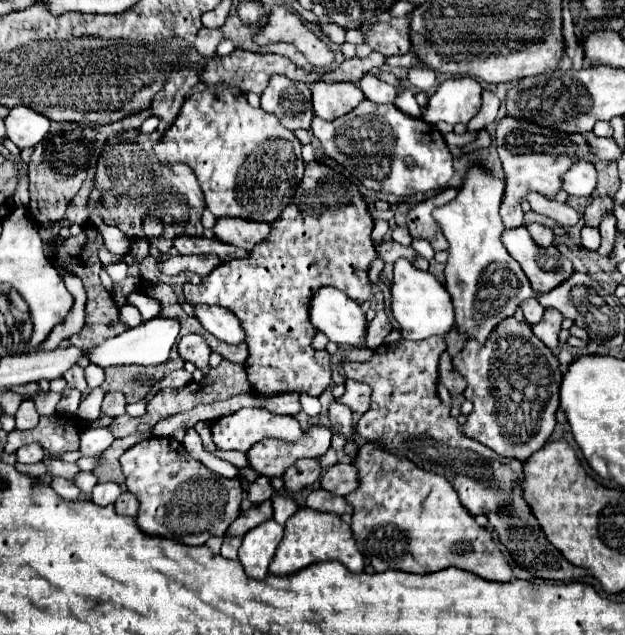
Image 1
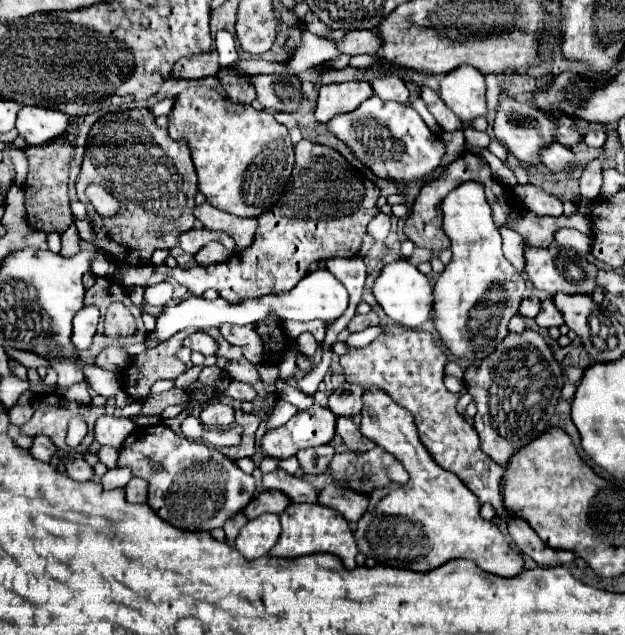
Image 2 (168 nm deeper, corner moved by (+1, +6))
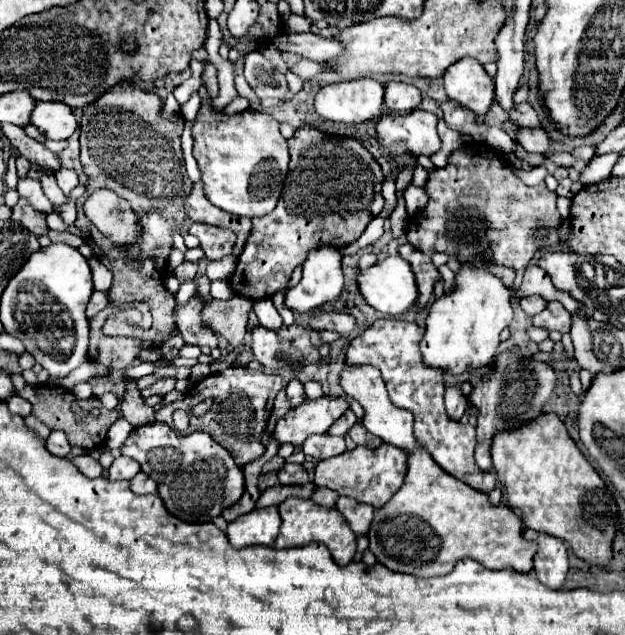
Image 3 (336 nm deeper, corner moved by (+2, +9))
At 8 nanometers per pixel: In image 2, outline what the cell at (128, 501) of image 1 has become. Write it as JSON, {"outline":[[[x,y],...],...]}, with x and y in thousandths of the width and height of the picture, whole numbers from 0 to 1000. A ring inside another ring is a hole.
{"outline":[[[210,753],[200,765],[200,784],[206,794],[226,794],[235,787],[235,759],[226,753]]]}

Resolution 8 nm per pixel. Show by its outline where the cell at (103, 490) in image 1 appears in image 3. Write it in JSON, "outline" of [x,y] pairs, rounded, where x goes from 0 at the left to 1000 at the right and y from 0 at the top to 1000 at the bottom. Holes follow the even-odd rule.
{"outline":[[[189,720],[179,735],[173,739],[173,754],[176,757],[189,757],[189,754],[211,754],[218,745],[224,742],[224,732],[221,726],[211,726],[205,720]]]}

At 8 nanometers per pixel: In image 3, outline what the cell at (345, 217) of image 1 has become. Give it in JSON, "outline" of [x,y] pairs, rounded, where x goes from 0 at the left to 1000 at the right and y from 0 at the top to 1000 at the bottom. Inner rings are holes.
{"outline":[[[480,200],[467,219],[461,219],[464,235],[464,269],[454,285],[451,317],[445,317],[442,329],[422,342],[403,345],[403,367],[390,386],[390,395],[381,408],[378,427],[368,436],[368,449],[381,465],[400,471],[422,471],[454,455],[464,443],[467,427],[486,414],[493,392],[512,386],[554,389],[566,383],[586,361],[586,354],[608,339],[614,326],[614,310],[608,304],[611,294],[611,266],[595,247],[595,241],[570,219],[550,213],[528,213],[502,200]]]}

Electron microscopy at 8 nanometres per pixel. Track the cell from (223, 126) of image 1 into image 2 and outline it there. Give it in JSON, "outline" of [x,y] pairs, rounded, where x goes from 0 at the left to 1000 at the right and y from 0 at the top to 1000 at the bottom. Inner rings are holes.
{"outline":[[[331,135],[296,139],[280,154],[277,173],[270,180],[270,214],[277,220],[299,220],[318,277],[318,302],[325,302],[331,318],[350,331],[379,340],[411,343],[418,334],[437,328],[437,321],[453,306],[456,290],[462,287],[472,255],[462,205],[453,195],[446,195],[434,176],[408,173],[402,164],[376,164],[363,151],[354,151],[347,142],[338,142]]]}

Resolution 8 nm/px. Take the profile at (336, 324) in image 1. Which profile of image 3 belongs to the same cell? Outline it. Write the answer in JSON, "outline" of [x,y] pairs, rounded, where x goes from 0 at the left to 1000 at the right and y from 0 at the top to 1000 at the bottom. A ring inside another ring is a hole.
{"outline":[[[499,392],[483,417],[483,443],[458,461],[458,483],[496,493],[522,474],[541,471],[550,455],[547,402],[541,392]]]}

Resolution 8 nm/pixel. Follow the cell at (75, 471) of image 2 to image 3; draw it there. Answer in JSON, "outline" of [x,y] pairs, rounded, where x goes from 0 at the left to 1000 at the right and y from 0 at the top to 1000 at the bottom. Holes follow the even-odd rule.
{"outline":[[[128,717],[128,720],[118,720],[118,732],[122,732],[138,751],[144,751],[144,754],[163,751],[163,745],[166,745],[163,732],[160,732],[147,717]]]}

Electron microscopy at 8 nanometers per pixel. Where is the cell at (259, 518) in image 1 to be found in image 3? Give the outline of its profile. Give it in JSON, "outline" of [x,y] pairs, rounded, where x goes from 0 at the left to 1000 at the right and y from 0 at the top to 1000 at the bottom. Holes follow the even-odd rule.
{"outline":[[[490,761],[490,764],[438,764],[438,767],[426,770],[416,780],[410,798],[419,802],[419,798],[432,798],[432,795],[448,795],[461,783],[490,783],[493,786],[502,773],[506,773],[502,761]]]}

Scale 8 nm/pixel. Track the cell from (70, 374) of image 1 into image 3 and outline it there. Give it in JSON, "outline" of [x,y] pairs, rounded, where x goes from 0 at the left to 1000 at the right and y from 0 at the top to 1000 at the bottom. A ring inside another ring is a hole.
{"outline":[[[150,458],[147,468],[144,468],[138,496],[141,496],[141,499],[150,499],[150,496],[154,496],[157,490],[163,490],[170,480],[173,480],[173,465],[170,465],[170,458]]]}

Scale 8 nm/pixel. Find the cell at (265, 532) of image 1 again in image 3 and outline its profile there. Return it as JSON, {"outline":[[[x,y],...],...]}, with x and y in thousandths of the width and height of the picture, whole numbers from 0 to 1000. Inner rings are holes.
{"outline":[[[442,798],[406,802],[390,814],[365,824],[362,846],[374,861],[394,858],[438,858],[438,849],[448,833],[448,811]]]}

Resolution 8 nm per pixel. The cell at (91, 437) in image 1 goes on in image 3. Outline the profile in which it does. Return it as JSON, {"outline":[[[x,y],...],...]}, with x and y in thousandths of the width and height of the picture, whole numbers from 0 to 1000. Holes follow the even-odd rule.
{"outline":[[[189,657],[189,663],[176,672],[176,679],[173,679],[173,694],[170,694],[170,701],[176,704],[176,707],[182,707],[182,704],[195,704],[195,698],[202,694],[202,688],[208,685],[208,679],[211,679],[211,669],[198,660],[198,657]]]}

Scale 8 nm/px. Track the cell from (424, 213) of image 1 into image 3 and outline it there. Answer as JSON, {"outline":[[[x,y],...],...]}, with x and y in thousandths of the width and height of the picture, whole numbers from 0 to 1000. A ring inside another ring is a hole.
{"outline":[[[752,225],[746,231],[730,235],[720,247],[714,263],[698,266],[688,272],[688,282],[682,288],[682,301],[688,307],[685,323],[656,345],[650,357],[653,383],[672,392],[682,402],[691,398],[717,398],[730,405],[733,411],[762,408],[778,398],[778,392],[787,398],[787,411],[797,417],[810,417],[819,424],[842,424],[842,417],[854,408],[861,395],[861,380],[848,370],[851,361],[867,357],[890,357],[896,351],[896,335],[890,329],[890,304],[874,298],[874,288],[845,294],[826,272],[822,263],[810,254],[803,241],[781,231],[778,225]],[[749,304],[749,320],[736,320],[739,307]],[[746,326],[746,329],[742,329]]]}

